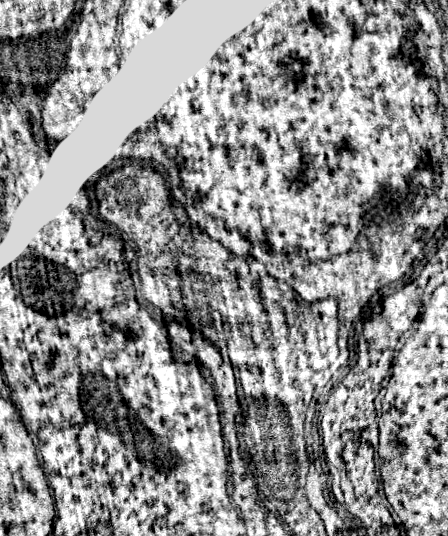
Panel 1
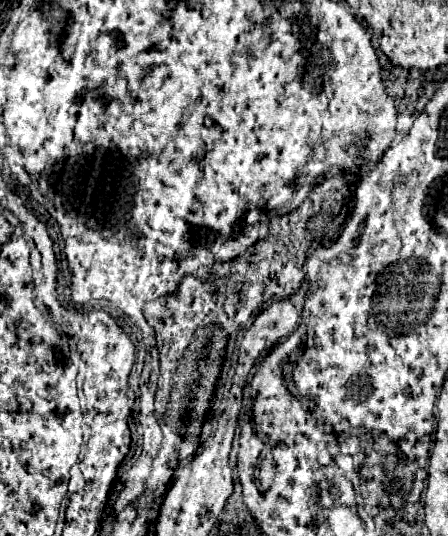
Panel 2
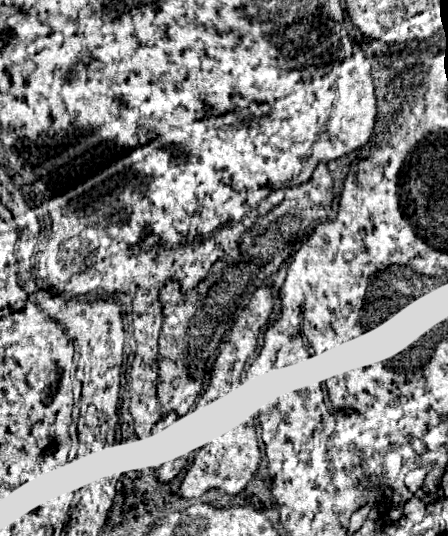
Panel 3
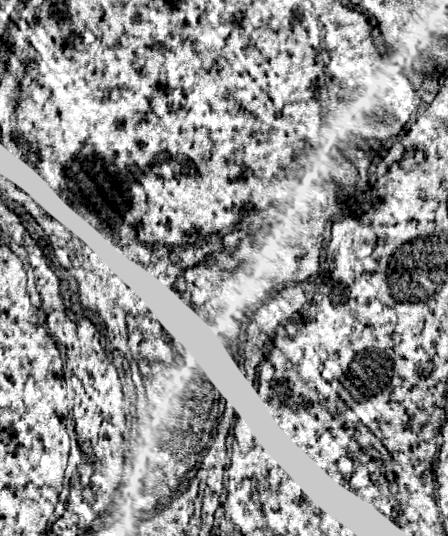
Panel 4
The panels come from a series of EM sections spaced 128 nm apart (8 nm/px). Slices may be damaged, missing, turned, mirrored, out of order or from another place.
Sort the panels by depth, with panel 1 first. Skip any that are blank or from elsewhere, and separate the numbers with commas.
1, 4, 2, 3

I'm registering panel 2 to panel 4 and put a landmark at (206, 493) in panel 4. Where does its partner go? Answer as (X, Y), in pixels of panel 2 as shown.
(208, 495)

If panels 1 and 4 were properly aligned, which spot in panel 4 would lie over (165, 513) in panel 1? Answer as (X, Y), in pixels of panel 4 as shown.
(290, 500)

